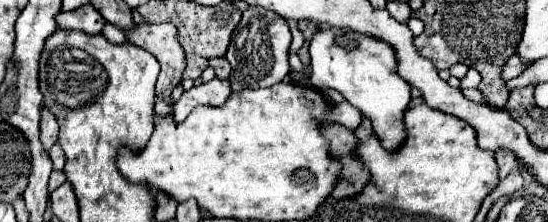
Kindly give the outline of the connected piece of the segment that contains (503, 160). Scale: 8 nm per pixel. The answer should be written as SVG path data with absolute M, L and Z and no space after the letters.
M507 148L495 150L495 158L497 158L497 166L499 166L501 178L505 178L513 168L519 168L519 164L515 162L515 158L511 156L511 152Z

